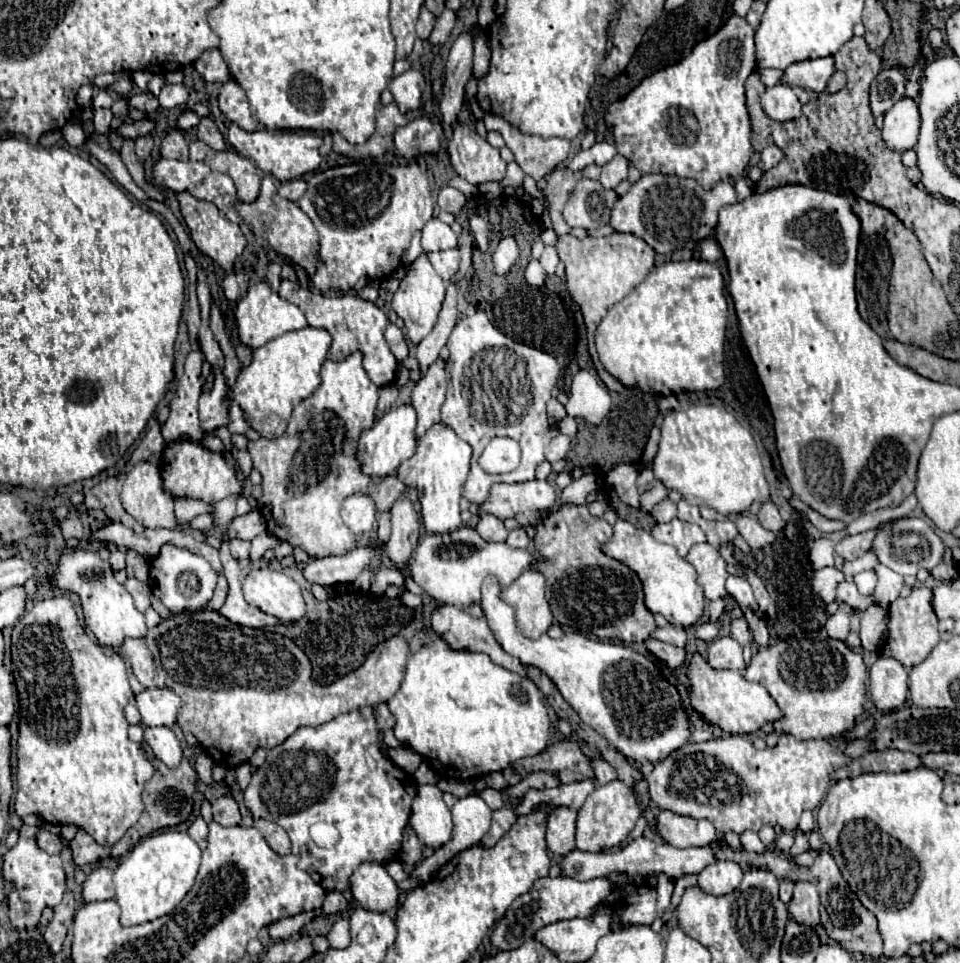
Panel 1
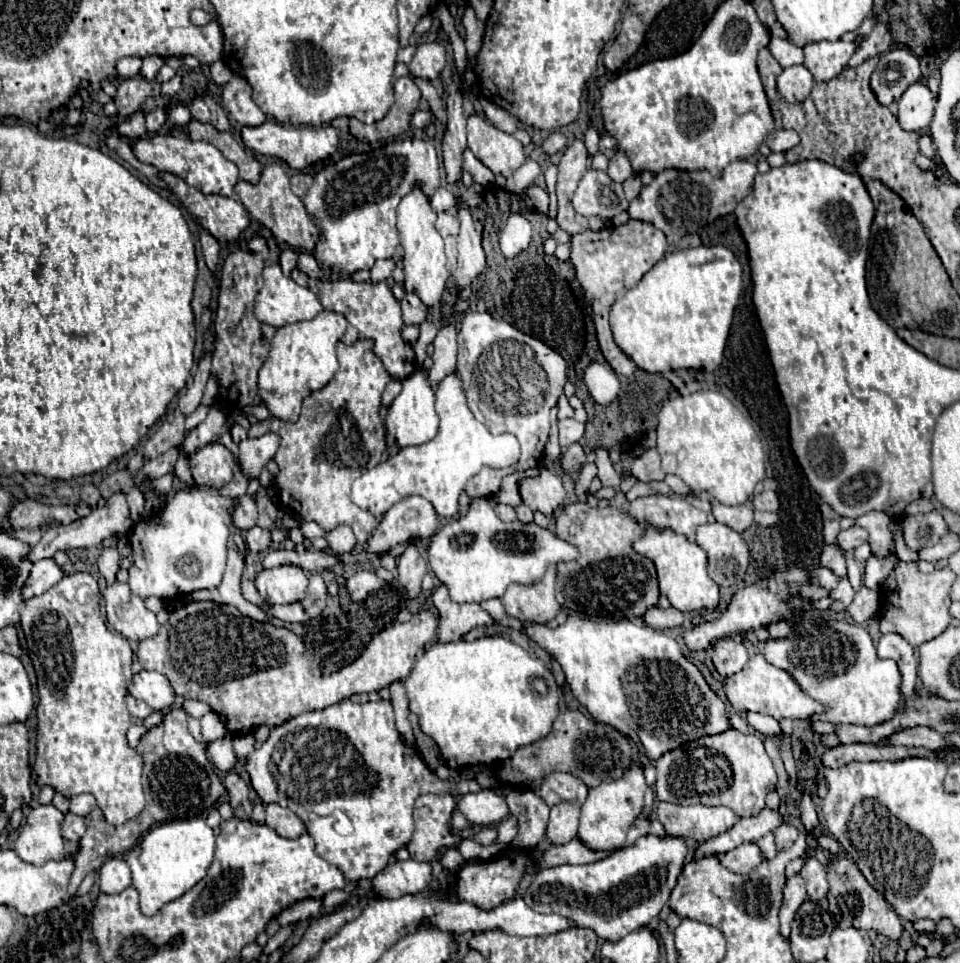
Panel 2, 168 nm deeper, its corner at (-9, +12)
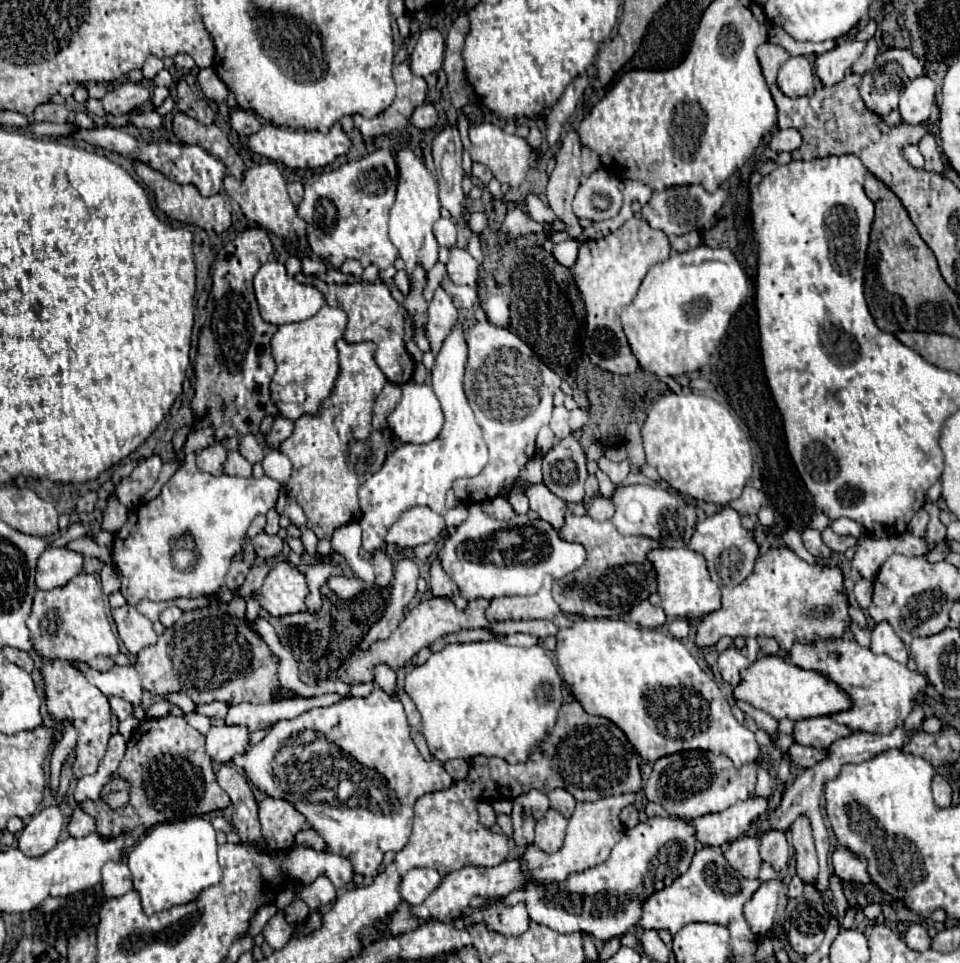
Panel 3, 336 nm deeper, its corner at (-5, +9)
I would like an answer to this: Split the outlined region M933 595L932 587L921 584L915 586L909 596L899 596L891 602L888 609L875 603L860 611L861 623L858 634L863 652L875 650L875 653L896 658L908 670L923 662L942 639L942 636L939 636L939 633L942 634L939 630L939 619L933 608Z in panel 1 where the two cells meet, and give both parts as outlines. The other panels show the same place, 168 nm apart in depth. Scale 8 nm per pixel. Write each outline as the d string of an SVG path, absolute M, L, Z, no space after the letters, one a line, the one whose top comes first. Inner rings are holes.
M926 585L915 586L909 596L891 602L888 608L887 635L883 649L879 654L891 656L899 660L906 669L910 670L916 664L920 664L927 658L935 645L939 643L942 634L939 630L939 619L933 608L933 588Z
M870 604L866 610L860 611L861 623L858 632L862 650L875 650L879 653L885 645L888 623L888 609L879 604Z

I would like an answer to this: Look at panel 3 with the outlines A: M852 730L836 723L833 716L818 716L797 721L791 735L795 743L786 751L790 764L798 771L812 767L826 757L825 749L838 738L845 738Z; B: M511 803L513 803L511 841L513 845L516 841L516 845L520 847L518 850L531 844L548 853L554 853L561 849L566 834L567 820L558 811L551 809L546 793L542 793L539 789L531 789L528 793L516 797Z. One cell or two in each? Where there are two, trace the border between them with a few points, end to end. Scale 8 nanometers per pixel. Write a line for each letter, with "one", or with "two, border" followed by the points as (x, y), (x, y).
A: two, border (795, 743), (814, 746), (824, 750)
B: two, border (550, 807), (535, 823), (533, 843)

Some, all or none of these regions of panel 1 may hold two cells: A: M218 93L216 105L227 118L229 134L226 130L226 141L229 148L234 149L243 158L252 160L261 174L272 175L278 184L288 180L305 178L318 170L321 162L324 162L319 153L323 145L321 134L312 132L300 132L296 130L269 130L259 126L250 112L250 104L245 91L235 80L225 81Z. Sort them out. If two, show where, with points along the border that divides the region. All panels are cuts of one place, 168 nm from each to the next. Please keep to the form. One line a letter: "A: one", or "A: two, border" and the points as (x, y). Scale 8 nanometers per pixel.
A: two, border (227, 124), (230, 122), (236, 123), (246, 131), (255, 131), (260, 127)

